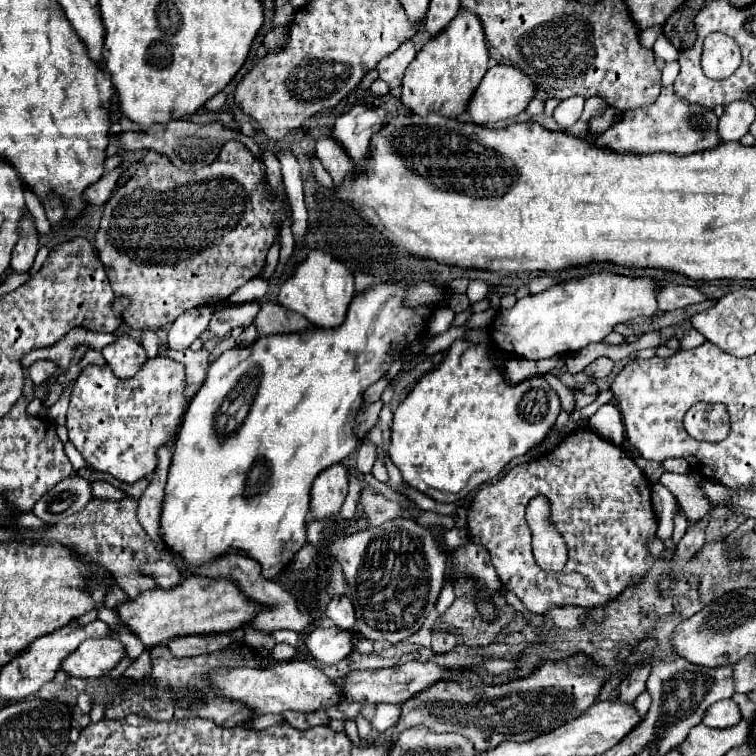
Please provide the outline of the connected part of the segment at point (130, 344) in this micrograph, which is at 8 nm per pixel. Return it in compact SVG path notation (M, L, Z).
M117 335L117 339L103 347L101 353L119 379L133 377L147 359L143 347L129 335Z

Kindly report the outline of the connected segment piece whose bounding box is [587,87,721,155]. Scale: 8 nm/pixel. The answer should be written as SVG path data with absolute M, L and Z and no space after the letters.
M663 87L661 95L653 105L647 109L635 109L623 113L613 127L609 127L601 135L587 135L593 143L599 147L609 147L613 151L625 153L655 153L655 151L665 151L665 153L675 153L675 155L689 155L695 151L711 149L717 143L721 143L719 133L717 133L717 115L711 109L703 109L699 105L689 105L687 101L681 101L673 87Z

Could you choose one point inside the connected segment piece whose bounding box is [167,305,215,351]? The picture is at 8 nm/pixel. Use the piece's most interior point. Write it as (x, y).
(188, 326)

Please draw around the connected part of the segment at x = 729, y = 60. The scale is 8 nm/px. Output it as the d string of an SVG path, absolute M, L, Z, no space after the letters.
M711 33L703 43L701 65L711 79L722 80L732 75L741 63L739 45L721 33Z

